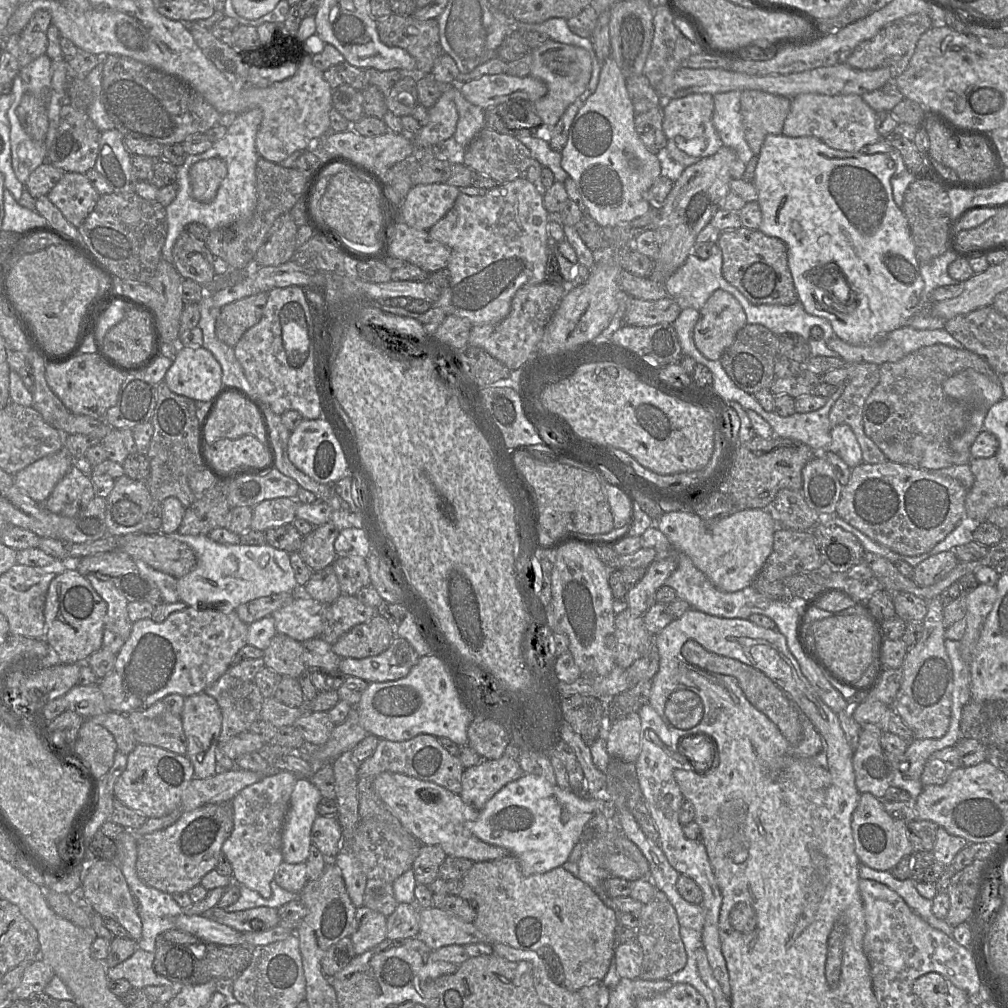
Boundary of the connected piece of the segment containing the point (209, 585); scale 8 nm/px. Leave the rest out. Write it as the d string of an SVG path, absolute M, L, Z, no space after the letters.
M174 532L166 537L189 545L197 557L196 567L187 575L178 579L178 594L181 602L189 607L205 610L216 610L216 606L236 610L239 606L254 599L284 592L299 592L294 570L290 563L290 554L270 545L247 546L242 544L224 545L209 538L208 535L190 536Z

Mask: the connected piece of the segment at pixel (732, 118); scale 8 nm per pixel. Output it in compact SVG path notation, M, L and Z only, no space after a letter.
M732 90L713 95L712 122L723 146L733 149L745 165L754 154L744 135L740 112L741 92Z

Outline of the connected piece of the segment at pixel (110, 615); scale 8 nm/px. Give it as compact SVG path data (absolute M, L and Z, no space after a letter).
M89 574L85 577L108 605L106 629L110 629L127 641L133 627L133 622L128 614L128 600L113 582L103 580L95 574Z

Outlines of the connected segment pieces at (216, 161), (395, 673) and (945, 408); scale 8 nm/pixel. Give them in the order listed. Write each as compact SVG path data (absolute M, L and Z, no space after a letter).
M210 158L195 163L189 170L192 197L201 203L212 202L226 175L227 166L221 158Z
M394 634L390 646L384 652L362 659L342 658L338 671L368 683L394 681L407 676L419 658L406 639Z
M943 344L922 347L897 362L880 365L880 380L863 408L863 426L866 435L885 454L887 460L923 470L937 470L953 465L949 444L952 438L965 429L970 407L948 396L943 385L949 377L966 369L973 369L992 381L1000 382L1000 376L982 357L966 349L956 349Z

